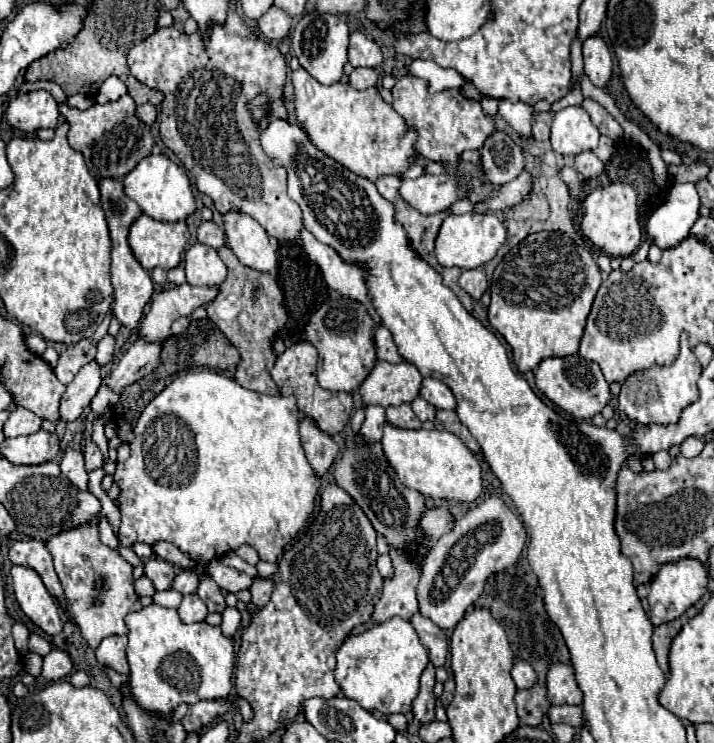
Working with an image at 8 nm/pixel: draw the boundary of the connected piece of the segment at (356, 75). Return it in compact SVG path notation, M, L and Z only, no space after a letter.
M354 68L350 74L350 86L354 86L356 90L366 90L370 86L376 86L378 76L372 68Z

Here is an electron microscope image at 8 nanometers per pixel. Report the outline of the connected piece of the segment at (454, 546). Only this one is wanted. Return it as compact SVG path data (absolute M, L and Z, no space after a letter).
M496 494L482 500L474 510L468 510L460 520L456 520L450 532L438 538L422 564L422 576L416 588L420 614L442 630L454 630L464 618L468 606L480 598L486 578L516 564L526 538L528 534L520 516Z

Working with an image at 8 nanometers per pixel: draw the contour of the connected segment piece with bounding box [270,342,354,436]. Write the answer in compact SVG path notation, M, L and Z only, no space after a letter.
M298 342L290 348L286 348L284 354L278 356L274 368L270 370L278 390L282 396L296 396L298 400L298 408L300 412L314 420L316 426L326 432L328 436L336 436L344 426L346 422L350 420L350 414L352 414L352 408L354 408L354 402L352 402L352 394L348 392L330 392L330 390L324 390L318 386L316 382L316 362L318 362L318 352L316 348L310 344L310 342Z

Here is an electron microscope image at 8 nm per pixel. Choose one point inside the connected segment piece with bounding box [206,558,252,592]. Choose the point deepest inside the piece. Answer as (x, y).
(228, 579)

